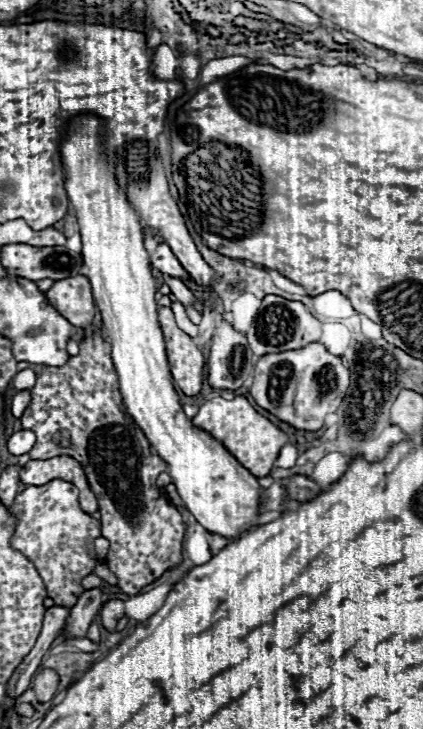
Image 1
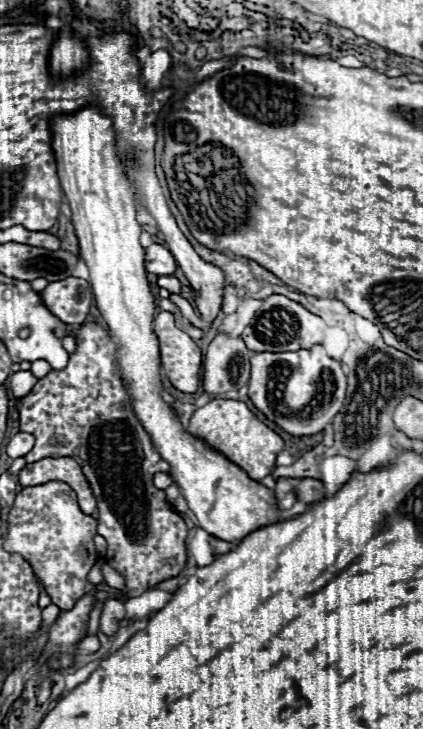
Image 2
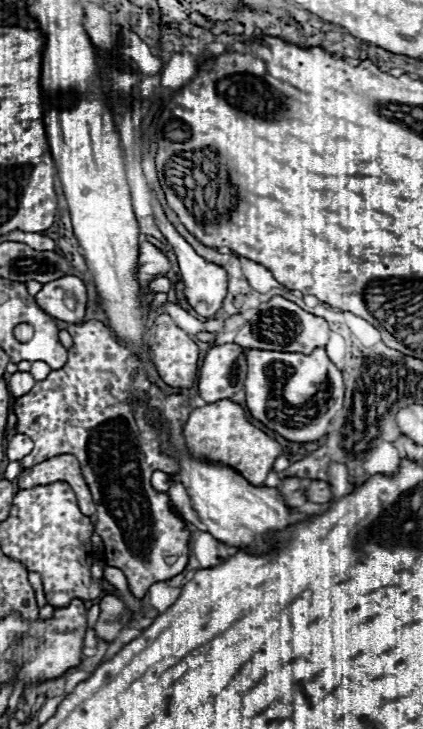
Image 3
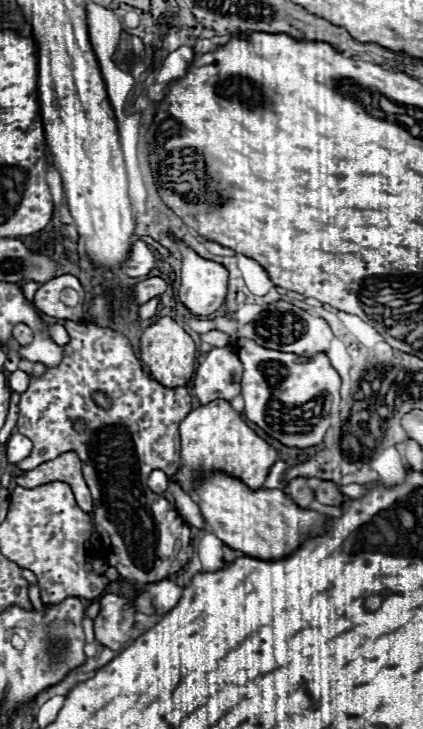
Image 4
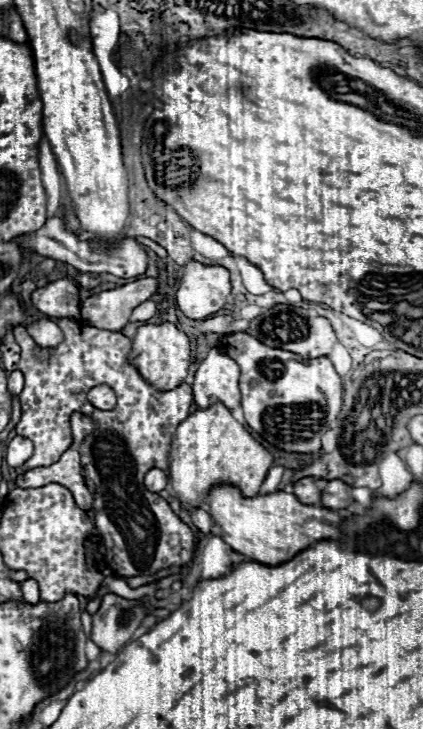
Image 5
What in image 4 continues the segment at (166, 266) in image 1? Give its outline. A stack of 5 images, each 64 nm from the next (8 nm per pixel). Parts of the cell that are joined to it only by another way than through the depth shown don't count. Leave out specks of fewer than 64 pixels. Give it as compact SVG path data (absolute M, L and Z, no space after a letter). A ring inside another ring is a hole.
M136 240L134 246L132 246L132 252L130 252L130 258L128 262L122 266L122 274L130 276L130 278L136 278L136 276L148 276L154 266L156 266L158 258L154 254L154 250L142 242L142 240Z

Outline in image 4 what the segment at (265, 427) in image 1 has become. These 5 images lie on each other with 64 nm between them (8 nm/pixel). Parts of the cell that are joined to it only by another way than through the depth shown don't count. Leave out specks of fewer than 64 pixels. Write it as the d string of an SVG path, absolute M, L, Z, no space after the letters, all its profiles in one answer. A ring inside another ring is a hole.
M214 400L206 406L192 410L180 424L180 446L182 446L180 472L184 472L186 476L186 482L180 484L186 492L194 490L192 482L200 472L214 470L240 478L248 488L258 490L262 488L270 472L270 466L278 458L278 450L264 438L260 438L226 400Z

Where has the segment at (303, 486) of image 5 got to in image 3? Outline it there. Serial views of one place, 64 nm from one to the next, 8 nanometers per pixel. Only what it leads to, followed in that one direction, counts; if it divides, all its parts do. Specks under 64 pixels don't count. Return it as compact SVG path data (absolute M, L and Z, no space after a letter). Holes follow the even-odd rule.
M284 478L282 486L278 490L280 490L286 506L290 506L290 508L296 508L306 502L304 488L300 486L300 478Z

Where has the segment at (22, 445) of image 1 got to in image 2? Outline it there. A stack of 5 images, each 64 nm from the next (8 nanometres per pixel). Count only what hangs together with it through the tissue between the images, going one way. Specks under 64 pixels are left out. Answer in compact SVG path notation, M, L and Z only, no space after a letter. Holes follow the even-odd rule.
M18 432L8 442L8 456L10 458L22 458L26 456L34 446L34 436L28 432Z

